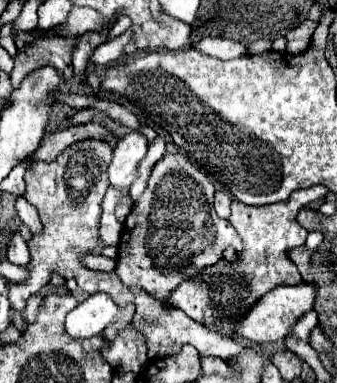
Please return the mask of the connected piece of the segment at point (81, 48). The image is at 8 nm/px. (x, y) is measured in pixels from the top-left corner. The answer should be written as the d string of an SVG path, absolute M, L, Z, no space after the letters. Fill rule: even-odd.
M104 30L104 32L86 32L86 34L76 38L74 52L72 52L72 64L74 64L74 78L78 82L86 78L84 70L86 70L88 58L92 56L92 50L106 40L106 36L108 36L108 30Z

